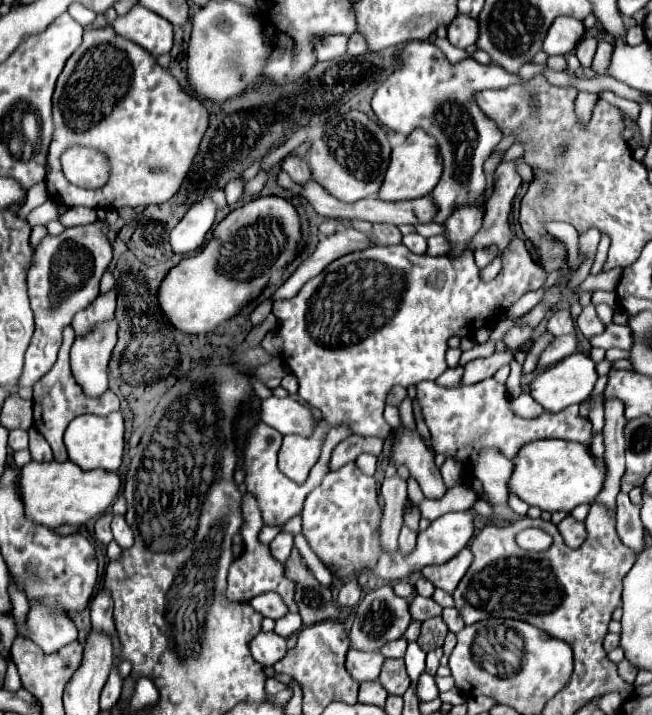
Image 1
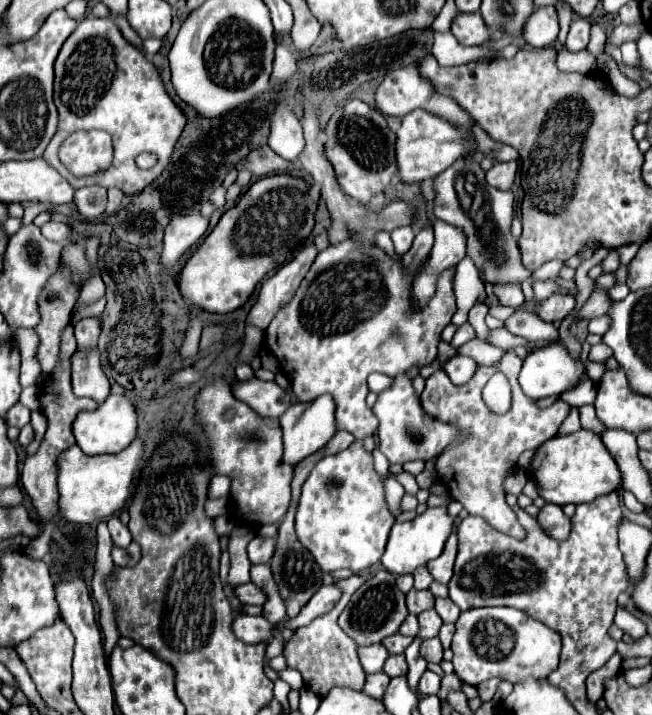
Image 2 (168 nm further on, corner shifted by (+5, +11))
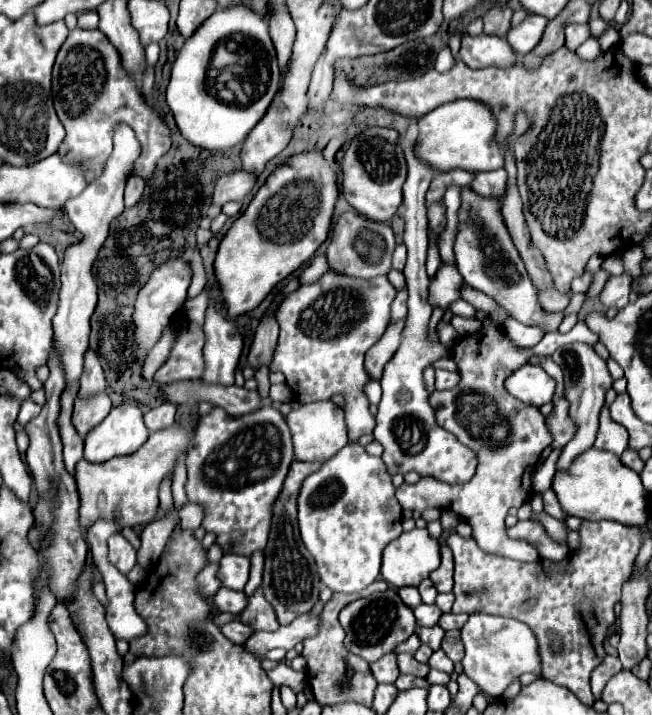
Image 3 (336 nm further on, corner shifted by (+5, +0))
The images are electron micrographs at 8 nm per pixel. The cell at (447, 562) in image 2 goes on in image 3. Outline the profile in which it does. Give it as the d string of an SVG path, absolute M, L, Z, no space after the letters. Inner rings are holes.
M446 535L440 537L440 555L442 555L442 563L436 571L432 571L430 579L436 587L438 593L450 593L452 591L452 571L454 571L454 559L452 559L452 551L446 545Z

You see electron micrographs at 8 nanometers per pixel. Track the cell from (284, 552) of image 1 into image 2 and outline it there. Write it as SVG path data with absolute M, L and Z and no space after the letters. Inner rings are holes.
M254 538L248 544L248 558L252 564L266 564L274 554L274 538Z

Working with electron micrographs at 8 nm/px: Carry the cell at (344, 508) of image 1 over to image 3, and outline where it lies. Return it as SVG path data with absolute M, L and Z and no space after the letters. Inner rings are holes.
M348 443L302 483L298 497L300 535L318 565L322 583L332 591L358 593L378 579L384 547L402 533L402 507L394 491L382 459L368 455L360 443Z

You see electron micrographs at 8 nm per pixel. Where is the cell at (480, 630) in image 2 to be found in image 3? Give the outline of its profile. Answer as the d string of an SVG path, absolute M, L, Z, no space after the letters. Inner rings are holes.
M474 613L464 623L460 633L464 643L464 659L462 659L464 673L488 695L500 697L504 689L522 673L540 675L538 639L528 625L510 617Z

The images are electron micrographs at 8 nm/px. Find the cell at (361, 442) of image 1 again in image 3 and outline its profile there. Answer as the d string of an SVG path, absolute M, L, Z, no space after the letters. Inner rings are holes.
M294 461L290 465L288 477L284 481L284 489L282 489L282 493L280 493L276 505L274 505L270 539L268 539L268 545L264 549L264 553L266 553L266 565L264 565L262 589L264 589L266 599L272 603L280 625L288 625L298 615L308 613L314 607L314 603L318 601L320 577L318 577L316 563L314 563L312 555L308 553L308 549L304 547L304 543L300 539L300 533L298 533L296 501L298 501L298 493L300 493L302 481L308 475L312 475L314 471L318 471L320 467L322 467L322 463L300 463L300 461Z

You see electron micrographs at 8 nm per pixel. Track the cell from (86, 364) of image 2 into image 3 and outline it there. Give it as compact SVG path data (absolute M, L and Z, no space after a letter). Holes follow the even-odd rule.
M104 391L92 395L90 399L82 399L78 395L74 401L74 415L72 415L72 423L78 435L84 437L92 427L96 427L110 413L110 409L112 405Z

